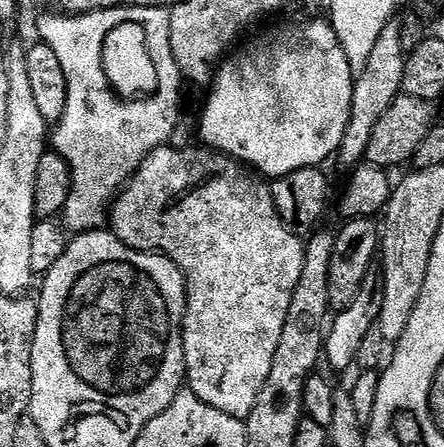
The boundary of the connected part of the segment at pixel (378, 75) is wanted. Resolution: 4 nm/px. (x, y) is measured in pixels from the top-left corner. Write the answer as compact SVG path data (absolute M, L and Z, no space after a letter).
M391 18L388 26L380 30L380 38L376 38L376 46L372 46L372 54L368 54L368 62L357 73L348 130L336 153L336 161L338 160L340 167L353 170L365 161L368 138L372 136L376 122L380 122L384 110L388 110L388 106L392 106L392 102L402 92L402 71L405 68L407 55L408 53L400 48L399 21Z

